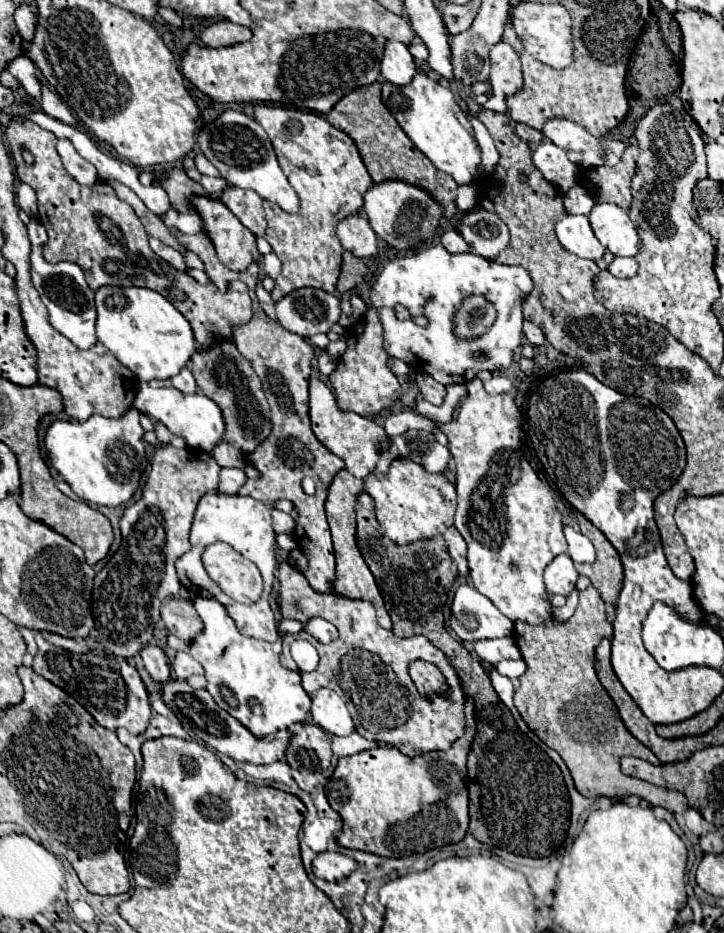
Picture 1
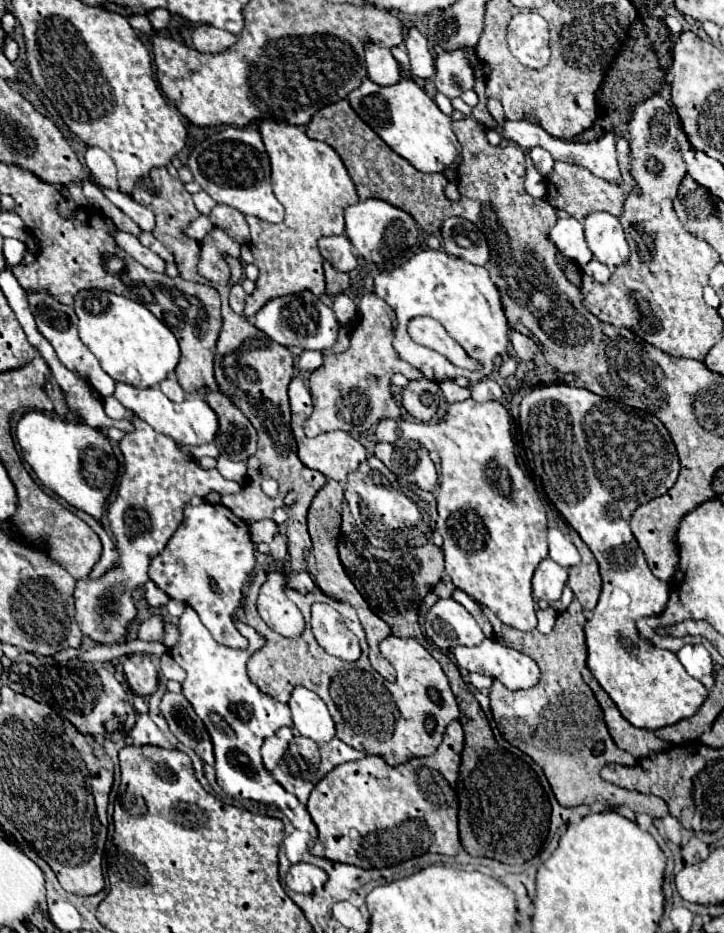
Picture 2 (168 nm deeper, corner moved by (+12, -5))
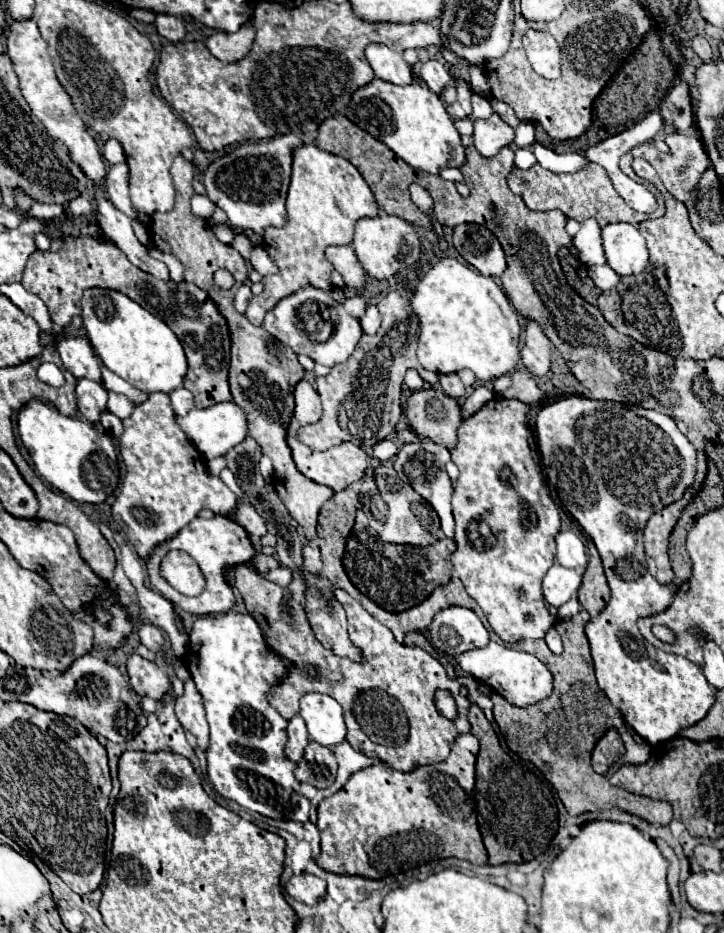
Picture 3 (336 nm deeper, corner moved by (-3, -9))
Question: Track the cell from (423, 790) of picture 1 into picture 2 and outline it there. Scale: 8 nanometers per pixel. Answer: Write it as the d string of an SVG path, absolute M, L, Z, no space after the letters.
M367 756L357 762L341 764L313 788L307 810L319 830L319 838L309 852L341 864L353 864L359 868L387 868L427 852L455 856L461 848L457 828L457 796L449 782L437 770L425 766L419 758L401 766L389 766L381 756Z

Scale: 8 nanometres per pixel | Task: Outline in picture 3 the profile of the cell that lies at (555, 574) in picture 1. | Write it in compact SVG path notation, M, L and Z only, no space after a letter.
M554 564L542 582L542 592L544 598L550 606L562 606L566 604L572 596L578 594L578 588L582 584L582 576L576 570L564 568L560 564Z

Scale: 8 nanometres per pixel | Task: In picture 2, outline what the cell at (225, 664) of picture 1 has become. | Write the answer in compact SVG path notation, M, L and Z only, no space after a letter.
M185 608L179 618L179 642L171 648L171 656L175 662L187 672L183 686L183 696L191 702L197 716L203 720L215 756L215 774L217 784L229 798L235 800L253 800L265 806L275 806L279 810L297 808L299 800L289 794L281 784L275 782L271 772L265 770L261 760L261 744L267 736L273 736L281 726L291 726L291 712L287 712L285 704L275 702L273 698L259 692L257 686L251 684L247 675L246 663L251 655L265 645L265 637L254 628L245 624L243 614L235 614L235 624L241 636L247 636L249 647L245 650L227 648L217 644L211 632L203 626L197 612L193 608Z

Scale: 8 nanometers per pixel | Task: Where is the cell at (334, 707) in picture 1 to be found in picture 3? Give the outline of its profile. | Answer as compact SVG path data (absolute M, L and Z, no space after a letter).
M304 694L300 698L300 716L306 720L308 734L322 746L334 748L346 738L342 706L328 694Z

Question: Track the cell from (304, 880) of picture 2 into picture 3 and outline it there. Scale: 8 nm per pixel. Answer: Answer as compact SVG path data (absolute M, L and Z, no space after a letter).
M302 872L302 874L296 874L288 880L286 892L298 902L316 904L326 894L326 882L314 874Z

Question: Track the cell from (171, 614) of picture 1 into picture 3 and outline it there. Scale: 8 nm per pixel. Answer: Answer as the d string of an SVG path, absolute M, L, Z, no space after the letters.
M144 624L138 634L140 634L140 642L142 642L148 650L152 650L152 652L158 652L158 650L162 648L162 644L164 644L162 630L156 628L156 626L152 626L152 624Z

